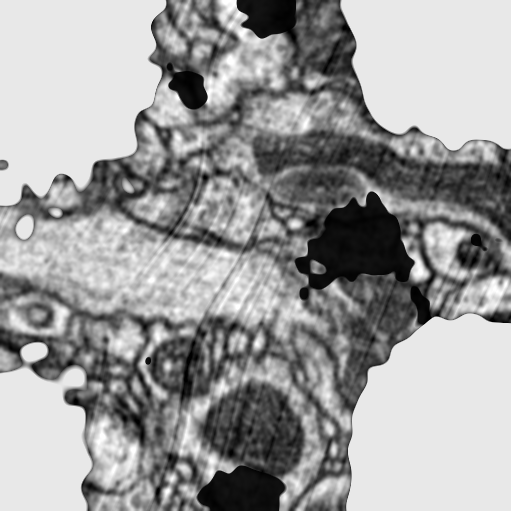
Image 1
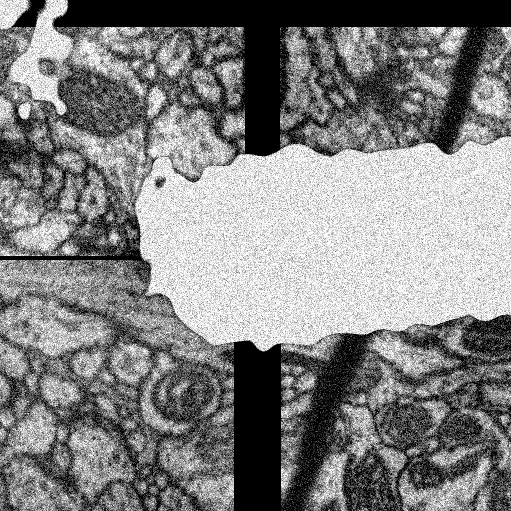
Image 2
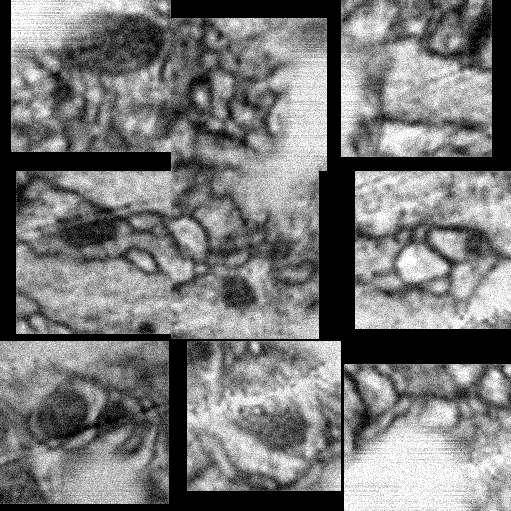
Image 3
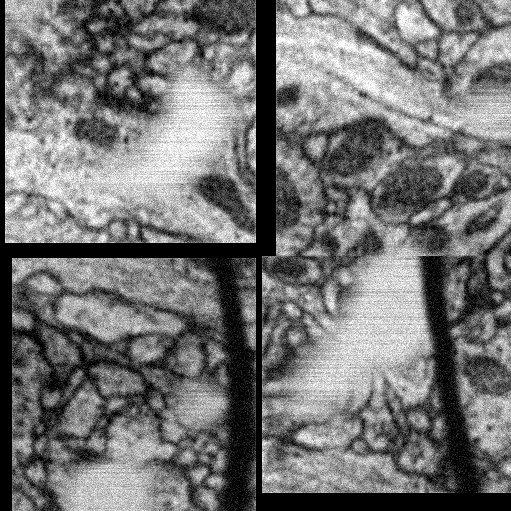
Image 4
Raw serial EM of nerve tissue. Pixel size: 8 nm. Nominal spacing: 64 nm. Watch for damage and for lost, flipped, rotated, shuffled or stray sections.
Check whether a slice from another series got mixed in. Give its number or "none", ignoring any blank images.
none

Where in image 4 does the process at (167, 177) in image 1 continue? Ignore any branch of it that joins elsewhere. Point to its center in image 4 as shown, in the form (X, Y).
(420, 420)

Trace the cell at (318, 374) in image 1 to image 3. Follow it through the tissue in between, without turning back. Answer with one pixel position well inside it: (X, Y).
(21, 480)

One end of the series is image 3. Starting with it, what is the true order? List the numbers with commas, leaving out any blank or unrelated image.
3, 4, 2, 1

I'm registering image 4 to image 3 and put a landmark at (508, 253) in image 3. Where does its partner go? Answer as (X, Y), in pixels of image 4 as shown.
(495, 22)

